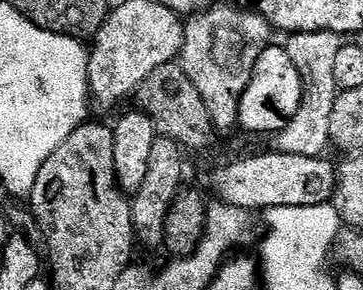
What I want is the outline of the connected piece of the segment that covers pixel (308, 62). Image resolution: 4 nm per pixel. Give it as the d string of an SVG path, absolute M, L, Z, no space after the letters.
M316 31L315 33L299 33L298 35L289 35L284 40L283 46L287 57L295 61L295 69L299 69L299 77L303 85L303 101L299 105L299 113L291 117L291 121L282 131L276 132L275 143L276 150L283 153L295 153L303 157L315 157L316 155L324 156L325 150L330 150L329 133L331 131L331 113L335 113L335 101L338 97L337 86L335 85L334 62L339 53L343 42L342 36L331 33L330 31Z

